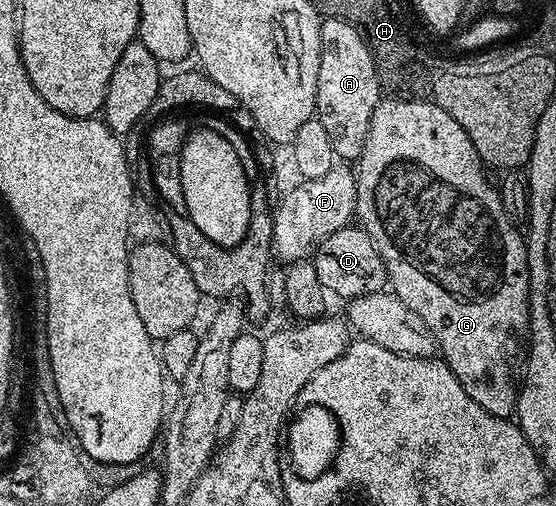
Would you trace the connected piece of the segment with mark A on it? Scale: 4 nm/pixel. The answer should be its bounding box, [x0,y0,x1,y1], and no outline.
[315,17,375,160]

